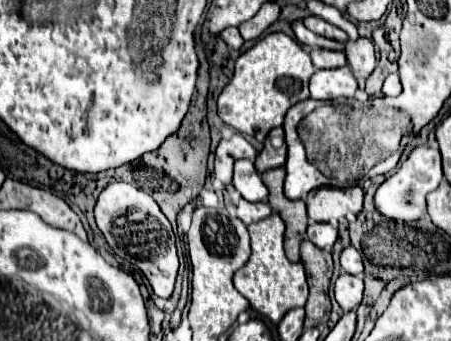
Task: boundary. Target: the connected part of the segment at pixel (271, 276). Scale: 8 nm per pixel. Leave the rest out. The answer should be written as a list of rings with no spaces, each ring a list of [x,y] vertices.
[[[271,214],[259,222],[253,222],[247,226],[251,234],[251,258],[249,262],[235,272],[233,284],[235,288],[249,300],[251,308],[263,316],[267,316],[271,322],[279,322],[285,312],[305,306],[309,295],[306,272],[301,264],[293,264],[283,250],[283,234],[285,224],[279,214]]]

